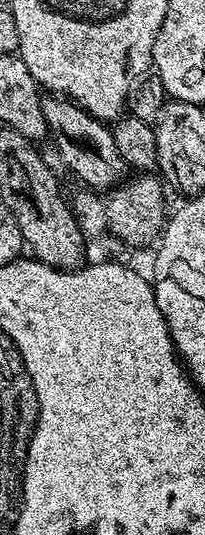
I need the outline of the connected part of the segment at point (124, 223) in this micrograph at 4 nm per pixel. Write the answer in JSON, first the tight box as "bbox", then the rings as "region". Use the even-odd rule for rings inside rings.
{"bbox":[73,172,168,246],"region":[[[151,172],[140,173],[137,176],[140,178],[132,177],[126,184],[120,184],[104,194],[90,188],[80,189],[75,202],[73,198],[73,209],[84,235],[91,239],[108,230],[131,246],[147,246],[151,241],[152,245],[162,235],[165,215],[168,213],[167,206],[163,203],[163,186],[155,176]]]}

